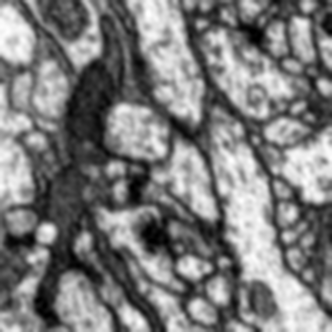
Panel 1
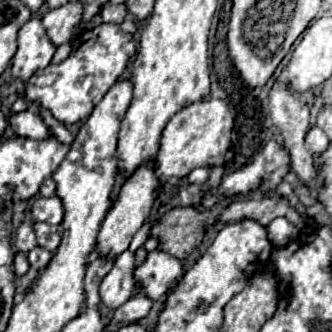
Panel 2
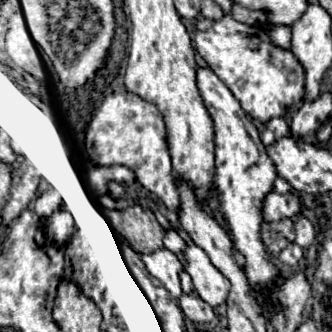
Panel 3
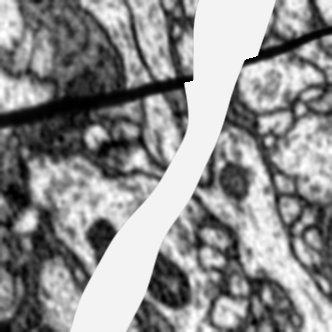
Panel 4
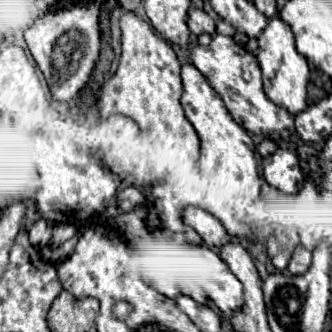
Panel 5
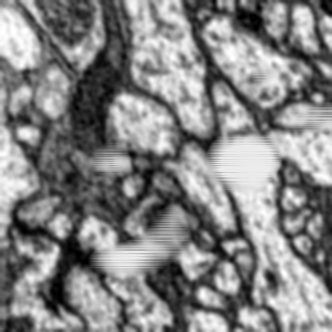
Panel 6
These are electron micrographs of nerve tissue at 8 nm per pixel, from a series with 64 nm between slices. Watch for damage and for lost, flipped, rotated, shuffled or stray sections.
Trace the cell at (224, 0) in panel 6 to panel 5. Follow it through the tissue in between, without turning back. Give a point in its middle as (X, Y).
(198, 23)

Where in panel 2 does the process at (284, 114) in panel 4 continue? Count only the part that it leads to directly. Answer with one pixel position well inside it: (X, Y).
(26, 124)

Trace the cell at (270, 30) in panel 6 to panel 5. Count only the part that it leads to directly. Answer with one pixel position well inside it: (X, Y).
(230, 1)

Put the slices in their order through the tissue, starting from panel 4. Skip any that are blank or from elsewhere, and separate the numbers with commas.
4, 1, 6, 2, 3, 5

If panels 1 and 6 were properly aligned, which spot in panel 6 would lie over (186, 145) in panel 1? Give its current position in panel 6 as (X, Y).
(192, 134)

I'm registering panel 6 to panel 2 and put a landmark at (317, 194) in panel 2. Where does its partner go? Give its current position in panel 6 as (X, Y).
(21, 189)

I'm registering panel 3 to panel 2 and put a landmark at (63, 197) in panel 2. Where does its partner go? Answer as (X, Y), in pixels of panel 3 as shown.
(265, 195)

